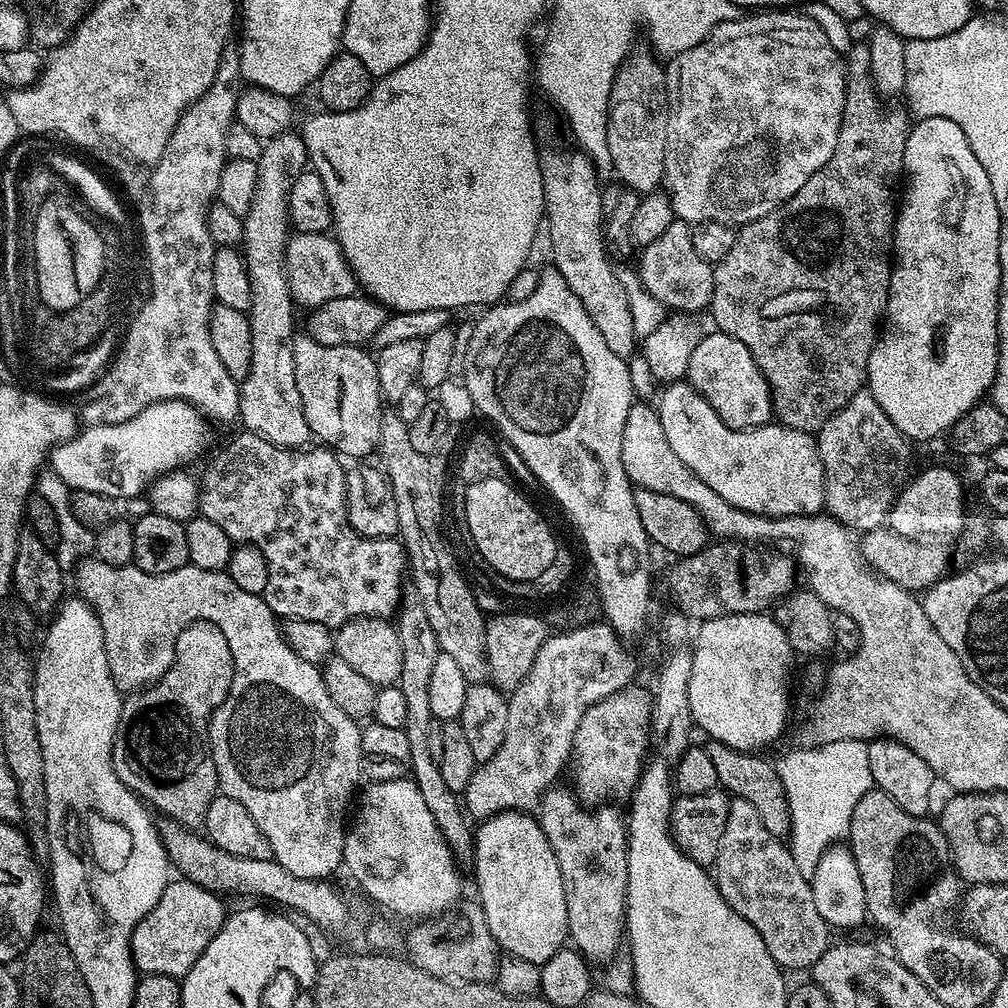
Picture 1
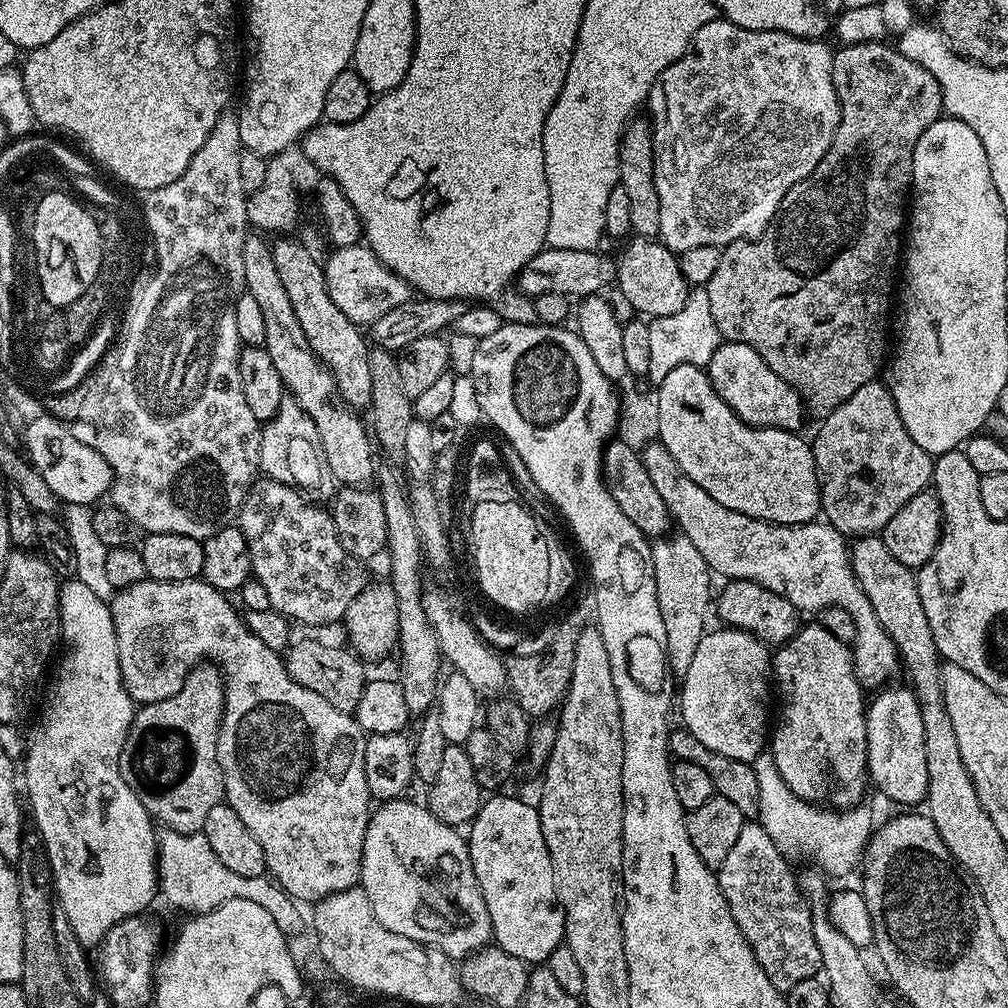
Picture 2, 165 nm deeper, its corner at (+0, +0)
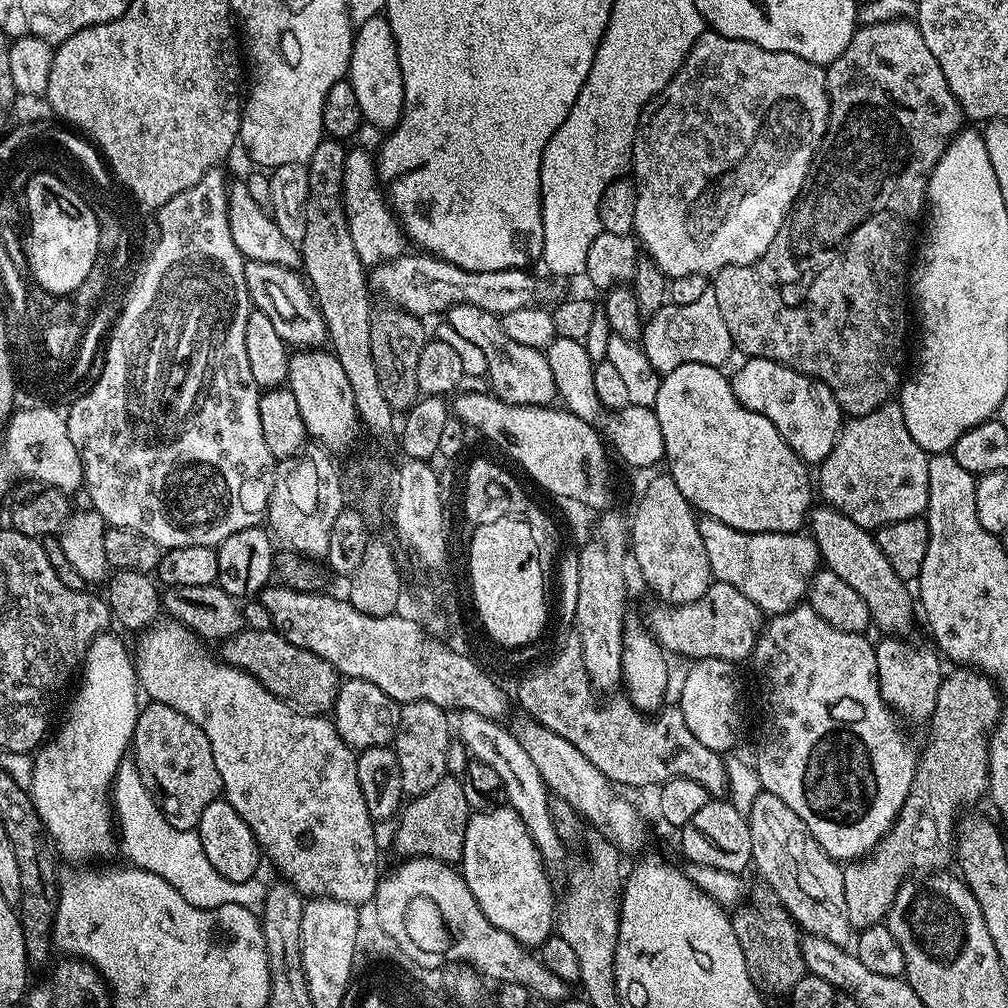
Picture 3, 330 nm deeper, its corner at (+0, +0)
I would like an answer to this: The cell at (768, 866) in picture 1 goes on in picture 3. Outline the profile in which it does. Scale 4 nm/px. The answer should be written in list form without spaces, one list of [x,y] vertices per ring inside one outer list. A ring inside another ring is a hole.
[[[762,888],[758,896],[758,908],[735,911],[732,925],[745,955],[748,973],[757,988],[768,998],[785,997],[808,972],[801,954],[802,936],[796,922],[774,894]]]

